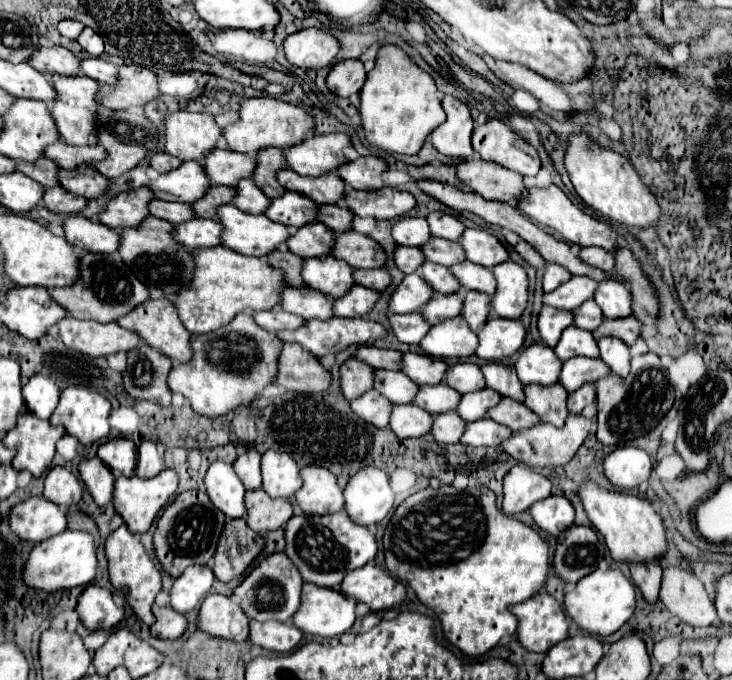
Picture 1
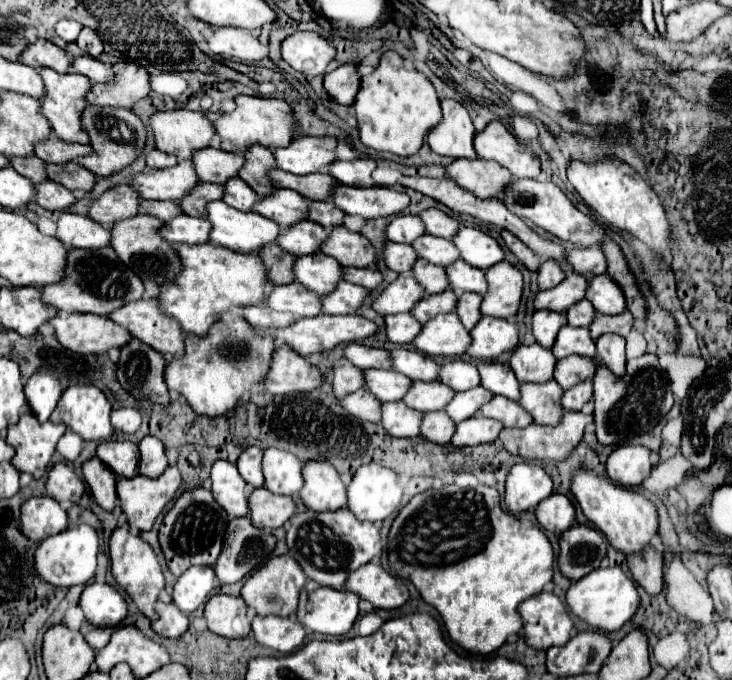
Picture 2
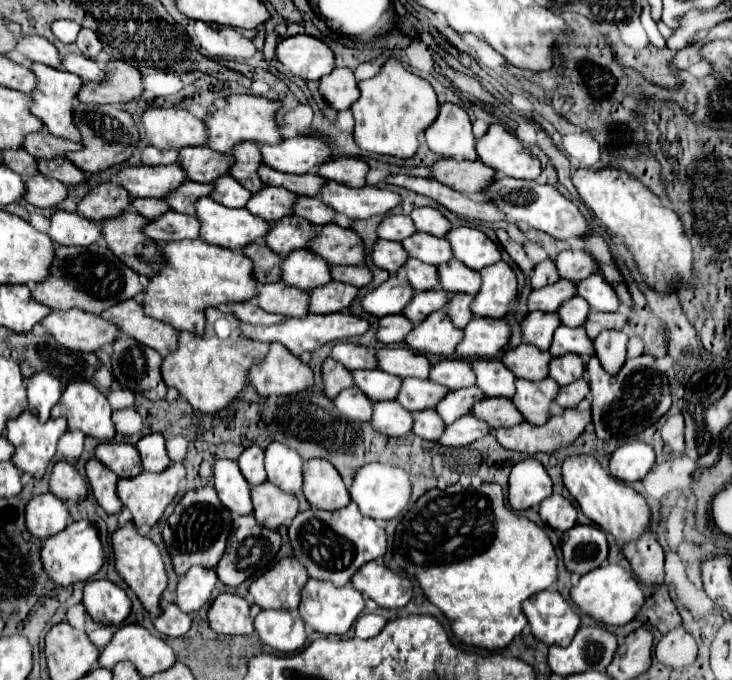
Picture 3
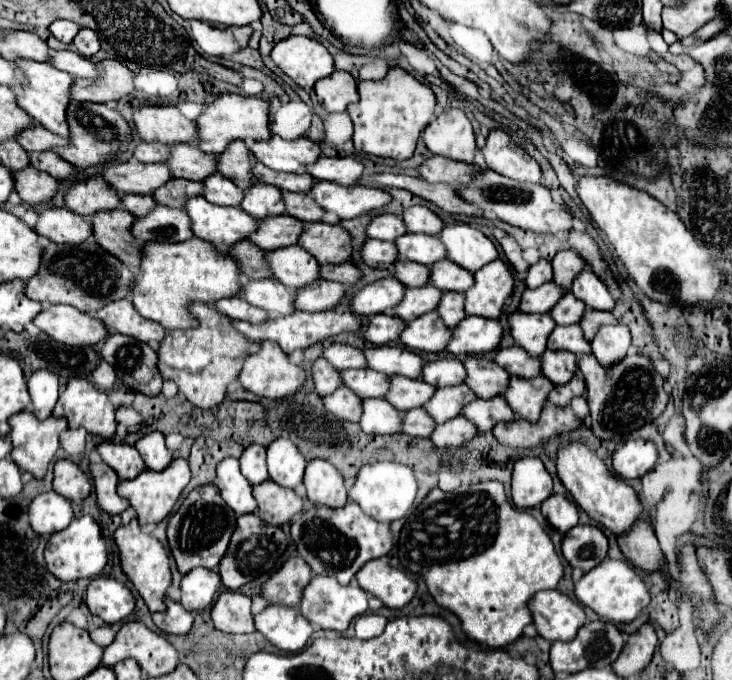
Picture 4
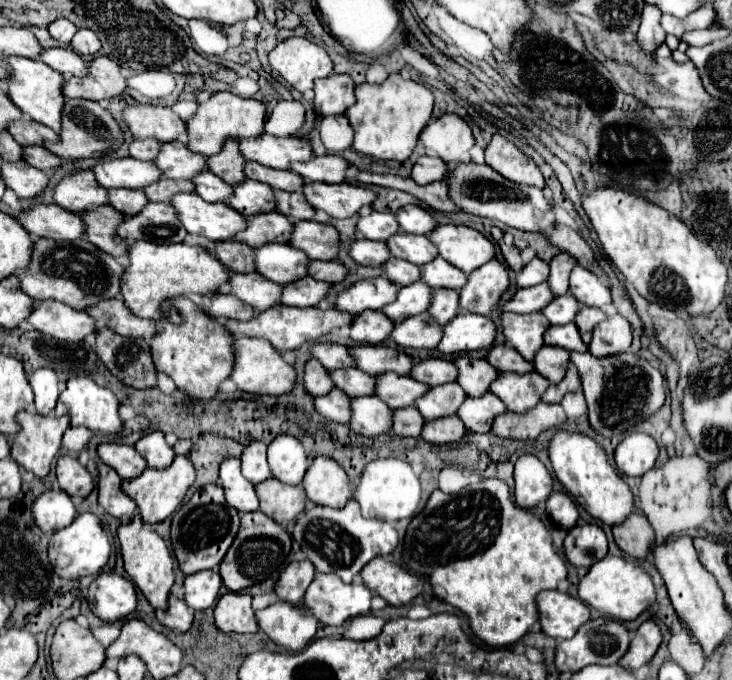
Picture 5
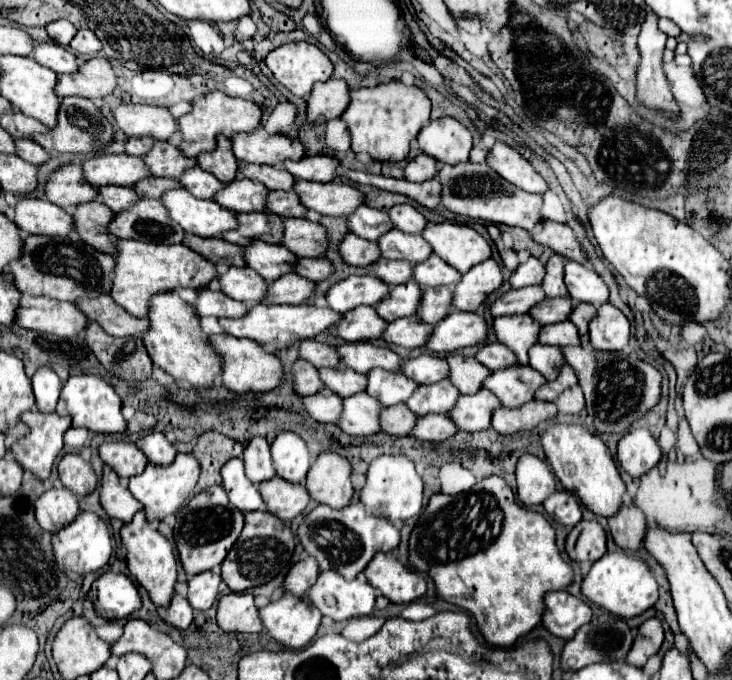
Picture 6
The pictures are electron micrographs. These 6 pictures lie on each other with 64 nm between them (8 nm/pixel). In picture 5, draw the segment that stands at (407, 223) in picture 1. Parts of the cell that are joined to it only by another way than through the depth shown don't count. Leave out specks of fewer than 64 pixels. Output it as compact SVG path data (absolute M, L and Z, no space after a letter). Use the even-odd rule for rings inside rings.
M370 210L370 214L364 214L356 226L356 230L368 240L388 240L398 232L398 228L400 226L394 214L382 214L376 210Z

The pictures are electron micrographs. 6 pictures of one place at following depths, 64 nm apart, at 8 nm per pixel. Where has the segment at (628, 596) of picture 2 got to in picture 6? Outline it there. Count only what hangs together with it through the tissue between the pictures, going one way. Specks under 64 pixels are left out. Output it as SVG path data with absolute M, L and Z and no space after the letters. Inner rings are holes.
M622 550L604 554L598 562L592 564L590 572L582 580L582 596L596 604L598 608L610 612L618 618L634 618L652 608L658 600L658 584L650 572L650 568L634 556L624 554Z

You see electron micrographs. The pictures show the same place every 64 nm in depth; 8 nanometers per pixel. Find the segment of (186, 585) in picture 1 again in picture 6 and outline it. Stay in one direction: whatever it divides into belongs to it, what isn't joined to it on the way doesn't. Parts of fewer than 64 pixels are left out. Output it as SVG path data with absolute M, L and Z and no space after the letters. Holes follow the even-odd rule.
M208 570L188 580L188 602L194 610L208 610L220 594L220 574Z

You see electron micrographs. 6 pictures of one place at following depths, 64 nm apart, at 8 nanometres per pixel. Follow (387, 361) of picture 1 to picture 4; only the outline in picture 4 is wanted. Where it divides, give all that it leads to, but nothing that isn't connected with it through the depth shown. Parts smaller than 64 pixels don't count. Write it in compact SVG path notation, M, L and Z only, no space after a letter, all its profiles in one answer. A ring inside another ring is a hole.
M330 344L324 348L322 354L336 370L348 370L348 368L366 368L366 356L362 348L354 348L348 344Z

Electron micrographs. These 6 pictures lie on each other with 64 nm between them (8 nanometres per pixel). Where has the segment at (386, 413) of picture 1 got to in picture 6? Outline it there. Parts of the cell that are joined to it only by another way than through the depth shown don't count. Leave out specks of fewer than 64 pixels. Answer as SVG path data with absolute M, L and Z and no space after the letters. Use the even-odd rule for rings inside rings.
M324 388L318 394L306 396L304 406L316 422L336 424L342 416L342 396L338 396L336 392L330 392L328 388Z

